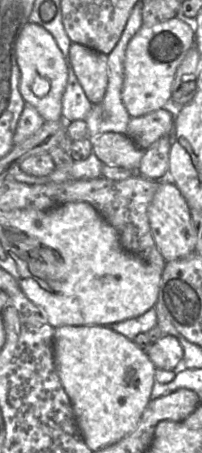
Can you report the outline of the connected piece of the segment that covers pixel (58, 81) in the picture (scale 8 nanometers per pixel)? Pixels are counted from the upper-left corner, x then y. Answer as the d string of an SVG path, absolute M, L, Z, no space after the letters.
M28 22L16 44L16 59L20 70L19 92L26 105L33 107L45 122L62 119L62 97L68 80L68 69L53 36L43 27Z

